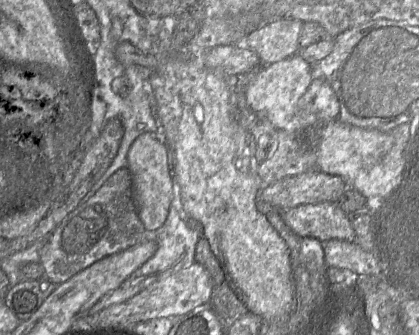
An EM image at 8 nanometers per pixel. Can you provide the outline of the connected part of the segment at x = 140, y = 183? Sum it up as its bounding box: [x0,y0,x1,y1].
[128,133,173,233]

